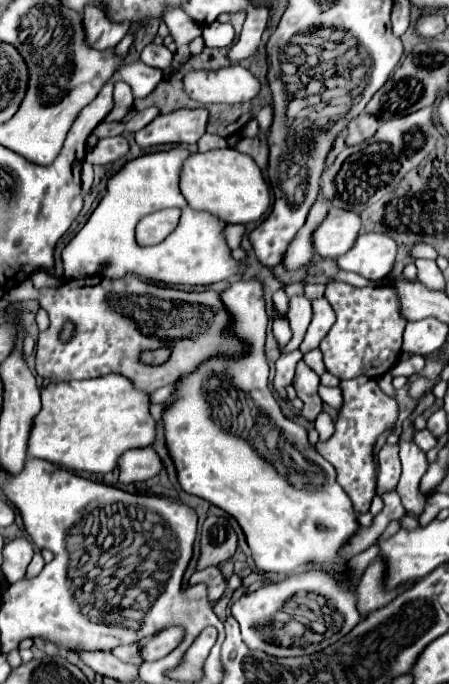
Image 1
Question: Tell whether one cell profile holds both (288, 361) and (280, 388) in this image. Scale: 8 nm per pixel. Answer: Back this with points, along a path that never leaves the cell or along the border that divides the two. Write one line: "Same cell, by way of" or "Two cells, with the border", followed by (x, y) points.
Same cell, by way of (279, 379)

